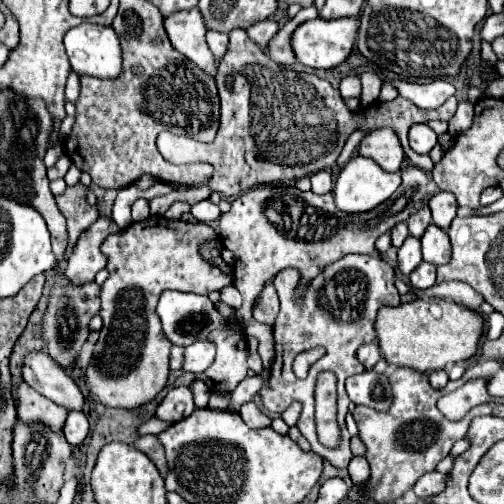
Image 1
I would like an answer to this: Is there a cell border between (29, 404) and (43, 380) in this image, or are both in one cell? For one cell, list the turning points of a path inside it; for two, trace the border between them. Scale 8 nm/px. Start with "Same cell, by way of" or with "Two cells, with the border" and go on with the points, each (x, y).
Two cells, with the border (25, 383), (34, 388), (36, 392), (43, 394), (46, 398), (53, 400), (56, 404), (69, 411)

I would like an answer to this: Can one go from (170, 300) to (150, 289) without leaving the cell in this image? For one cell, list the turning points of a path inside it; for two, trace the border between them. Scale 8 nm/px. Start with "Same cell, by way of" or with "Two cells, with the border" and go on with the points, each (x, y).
Two cells, with the border (169, 340), (165, 339), (164, 331), (161, 331), (161, 320), (156, 312), (157, 301), (160, 299), (162, 292), (177, 290), (208, 295)

